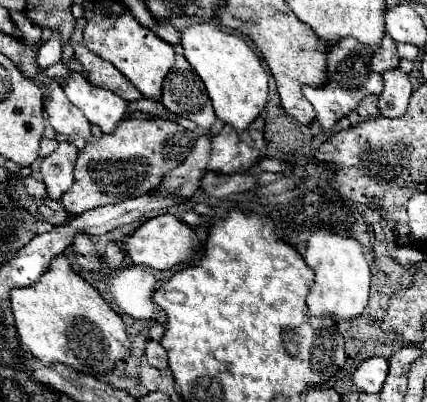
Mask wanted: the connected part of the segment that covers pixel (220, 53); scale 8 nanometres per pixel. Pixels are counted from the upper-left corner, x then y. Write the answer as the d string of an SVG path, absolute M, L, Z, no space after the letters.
M192 23L180 31L180 47L186 61L204 81L216 117L232 125L236 131L248 129L248 125L260 115L268 99L268 73L258 53L238 35L226 33L210 23Z

